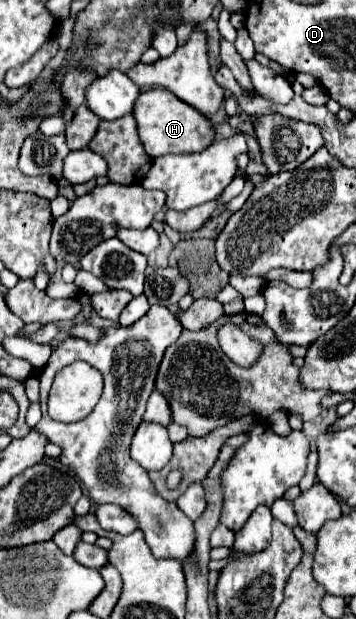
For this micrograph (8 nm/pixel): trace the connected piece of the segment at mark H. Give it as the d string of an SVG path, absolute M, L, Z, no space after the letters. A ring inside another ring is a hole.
M161 87L139 93L137 103L133 107L133 117L137 119L139 139L151 157L167 153L197 153L209 147L213 141L211 121Z

